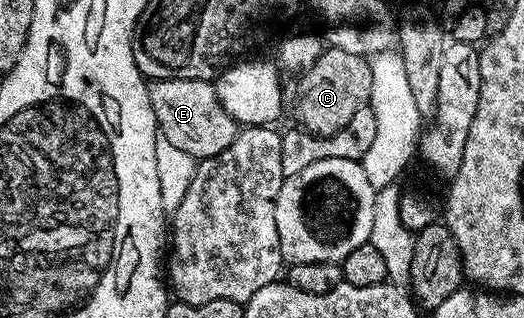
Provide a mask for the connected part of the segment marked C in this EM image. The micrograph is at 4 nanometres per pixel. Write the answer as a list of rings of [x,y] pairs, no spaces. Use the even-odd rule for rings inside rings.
[[[333,45],[323,50],[310,70],[301,76],[298,83],[298,100],[294,103],[294,115],[307,135],[331,135],[356,117],[361,107],[367,106],[372,93],[371,60],[365,55],[348,53]]]

